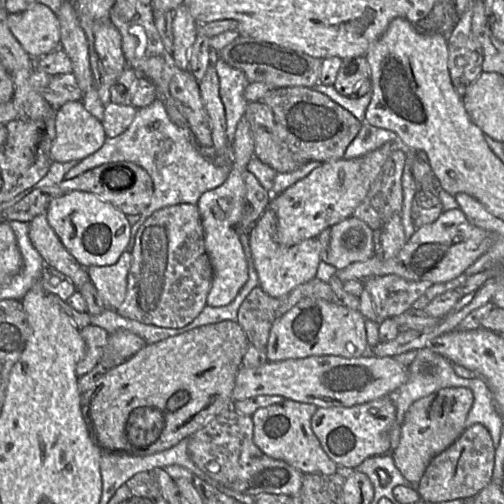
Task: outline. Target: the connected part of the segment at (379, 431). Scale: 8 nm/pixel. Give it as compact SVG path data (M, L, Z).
M384 396L353 407L318 408L311 420L314 434L325 453L339 467L357 468L373 456L391 454L390 430L396 420L396 406Z

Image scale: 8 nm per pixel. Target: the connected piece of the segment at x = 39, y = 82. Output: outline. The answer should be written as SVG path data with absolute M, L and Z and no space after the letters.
M34 71L30 76L31 86L55 109L60 109L70 101L82 99L77 78L73 72L48 74Z

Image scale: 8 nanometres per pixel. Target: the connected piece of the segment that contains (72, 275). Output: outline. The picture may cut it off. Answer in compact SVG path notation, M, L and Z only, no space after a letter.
M46 213L34 217L29 222L29 238L45 264L64 274L76 287L76 291L91 281L86 268L68 252L49 225Z

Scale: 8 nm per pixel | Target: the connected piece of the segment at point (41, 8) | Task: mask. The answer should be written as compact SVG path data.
M35 2L24 12L9 14L7 24L34 60L50 54L61 46L59 18L42 3Z

